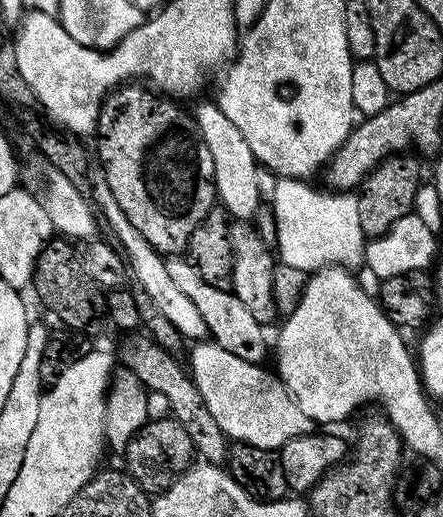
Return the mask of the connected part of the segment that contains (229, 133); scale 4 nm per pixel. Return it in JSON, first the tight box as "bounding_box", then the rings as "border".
{"bounding_box":[192,102,260,220],"border":[[[217,102],[202,103],[198,108],[193,108],[192,114],[195,123],[198,124],[202,140],[208,145],[208,153],[212,153],[217,202],[225,207],[235,220],[253,220],[260,204],[260,198],[258,198],[260,164],[254,158],[252,149],[248,149],[248,141],[244,141],[240,129],[236,129],[236,125],[232,125],[232,121],[228,121],[228,117],[224,117]]]}

